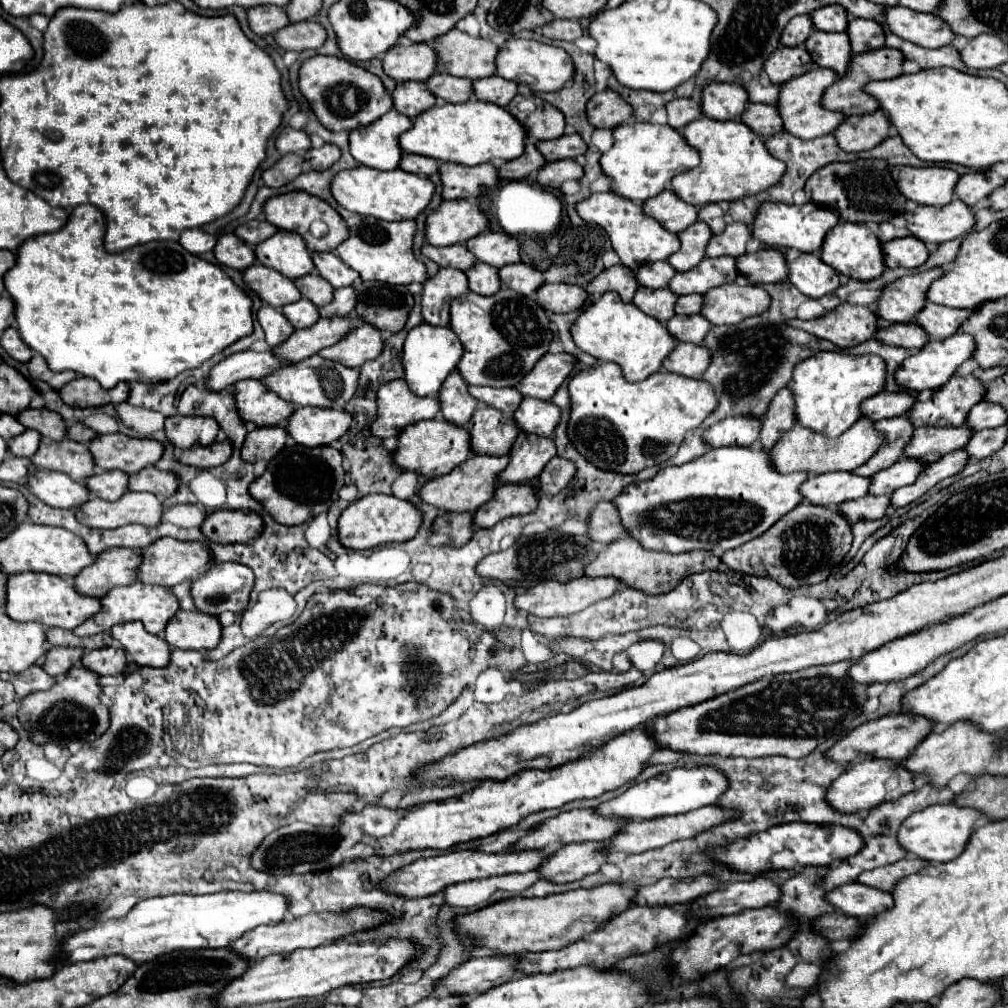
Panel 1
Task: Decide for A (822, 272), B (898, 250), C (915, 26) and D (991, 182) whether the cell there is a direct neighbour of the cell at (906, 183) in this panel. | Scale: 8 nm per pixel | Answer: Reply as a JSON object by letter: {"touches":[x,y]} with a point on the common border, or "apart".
{"A":"apart","B":"apart","C":"apart","D":{"touches":[955,185]}}

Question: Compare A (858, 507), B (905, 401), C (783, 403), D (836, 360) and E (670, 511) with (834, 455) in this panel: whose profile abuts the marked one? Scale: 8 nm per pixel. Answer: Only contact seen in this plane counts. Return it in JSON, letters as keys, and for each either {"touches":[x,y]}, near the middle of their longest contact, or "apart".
{"A":"apart","B":{"touches":[869,418]},"C":{"touches":[781,435]},"D":{"touches":[823,433]},"E":{"touches":[783,473]}}

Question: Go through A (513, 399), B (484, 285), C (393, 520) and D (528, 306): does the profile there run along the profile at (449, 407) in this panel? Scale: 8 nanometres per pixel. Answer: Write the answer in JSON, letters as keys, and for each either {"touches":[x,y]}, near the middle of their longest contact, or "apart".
{"A":{"touches":[471,395]},"B":"apart","C":"apart","D":{"touches":[461,376]}}

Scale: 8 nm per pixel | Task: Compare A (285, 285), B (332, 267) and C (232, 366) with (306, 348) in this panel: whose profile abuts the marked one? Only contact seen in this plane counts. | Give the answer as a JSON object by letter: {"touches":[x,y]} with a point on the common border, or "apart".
{"A":"apart","B":"apart","C":{"touches":[277,357]}}

